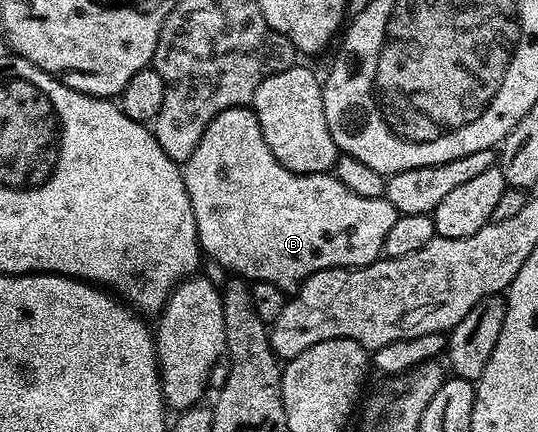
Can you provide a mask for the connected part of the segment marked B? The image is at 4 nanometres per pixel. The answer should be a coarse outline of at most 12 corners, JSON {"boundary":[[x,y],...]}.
{"boundary":[[249,106],[181,164],[207,260],[297,292],[367,267],[398,220],[294,175]]}

